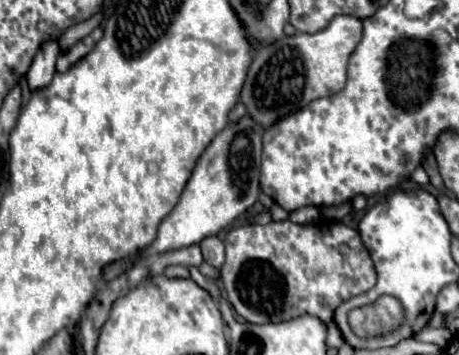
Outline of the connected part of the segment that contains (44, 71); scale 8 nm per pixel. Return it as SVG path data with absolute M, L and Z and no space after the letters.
M47 41L35 55L31 69L27 71L27 83L31 91L39 91L39 87L47 87L51 83L51 75L55 75L55 59L59 55L57 41Z

